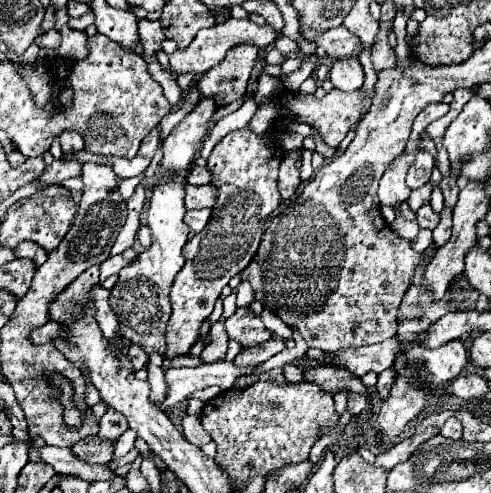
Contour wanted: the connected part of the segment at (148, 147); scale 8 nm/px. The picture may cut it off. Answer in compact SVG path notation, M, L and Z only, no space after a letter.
M152 130L140 144L140 150L138 150L138 156L144 156L144 158L154 158L156 150L160 146L160 134L158 130Z

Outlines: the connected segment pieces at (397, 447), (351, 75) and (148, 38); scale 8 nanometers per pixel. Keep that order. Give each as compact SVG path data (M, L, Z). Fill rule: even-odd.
M428 428L424 434L418 434L418 436L412 436L412 438L406 438L406 440L402 440L402 442L394 444L392 448L388 448L386 452L382 452L382 454L376 456L374 466L380 466L380 468L384 468L384 470L388 472L388 470L390 470L392 466L396 466L398 462L404 462L404 458L410 456L410 454L418 448L418 444L426 442L428 438L432 438L432 436L436 436L436 434L438 434L436 428Z
M340 58L330 68L330 82L342 92L356 92L364 82L364 72L358 58Z
M140 18L138 20L138 36L140 36L140 44L144 48L144 58L156 58L158 52L162 50L162 42L164 42L164 32L160 22L152 22L148 18Z

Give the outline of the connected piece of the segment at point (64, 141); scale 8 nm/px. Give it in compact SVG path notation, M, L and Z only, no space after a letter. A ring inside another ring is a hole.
M66 130L66 132L60 134L60 144L62 144L62 150L68 154L68 152L74 152L74 150L82 150L84 138L80 134L76 134L74 130Z

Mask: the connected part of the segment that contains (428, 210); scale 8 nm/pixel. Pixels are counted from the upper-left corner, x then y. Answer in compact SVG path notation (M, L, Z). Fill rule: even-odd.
M424 204L424 206L418 210L418 224L420 224L420 228L432 230L432 228L436 228L436 226L440 224L440 214L436 214L430 204Z

